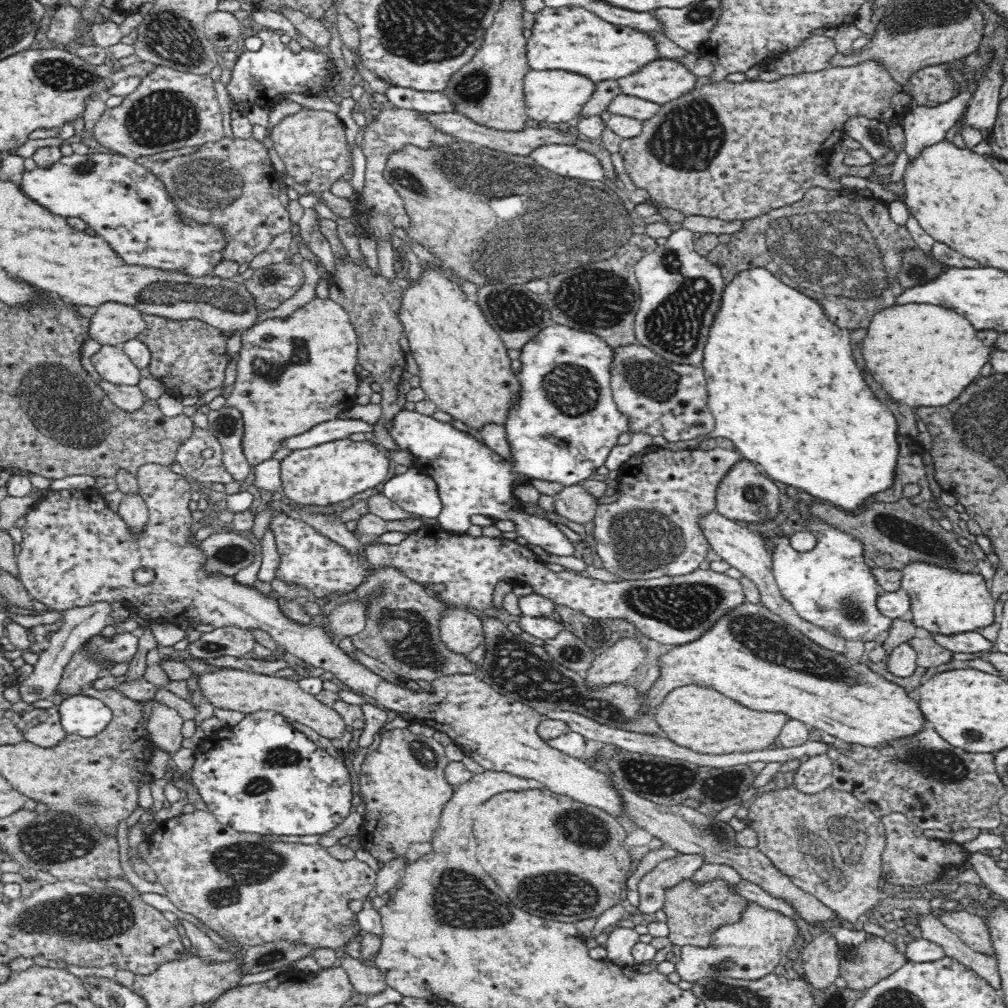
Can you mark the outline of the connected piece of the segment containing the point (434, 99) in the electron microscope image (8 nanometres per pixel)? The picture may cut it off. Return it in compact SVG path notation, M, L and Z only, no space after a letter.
M390 85L384 94L398 108L417 110L419 113L452 113L452 103L442 91L424 92Z

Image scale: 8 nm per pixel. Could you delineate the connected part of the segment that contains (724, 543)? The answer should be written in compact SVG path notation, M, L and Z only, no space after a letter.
M712 511L700 519L701 529L705 538L708 539L712 548L714 557L725 560L730 566L743 572L761 592L761 604L769 608L774 614L783 618L791 627L799 630L804 636L813 640L818 646L827 648L840 654L845 653L846 639L838 636L821 626L816 626L807 620L804 620L794 610L794 607L784 598L779 591L779 586L773 575L773 551L769 545L768 539L758 533L752 532L746 527L742 527L736 521L730 520L725 516Z

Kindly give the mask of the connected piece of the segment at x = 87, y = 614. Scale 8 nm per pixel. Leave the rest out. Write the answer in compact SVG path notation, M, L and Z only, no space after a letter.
M97 602L92 606L70 608L58 611L58 613L62 619L59 621L56 632L53 630L50 636L50 646L45 651L40 652L30 676L20 683L22 701L29 705L37 700L50 699L58 687L64 668L70 662L72 655L82 647L86 638L90 638L94 634L101 634L104 627L111 623L108 616L110 614L110 603L108 602Z

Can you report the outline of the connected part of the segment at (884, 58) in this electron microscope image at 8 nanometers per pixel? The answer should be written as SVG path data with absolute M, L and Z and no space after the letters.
M980 11L974 18L966 18L962 22L950 24L950 26L936 26L936 28L920 28L916 32L908 34L880 34L880 36L868 36L868 43L860 49L854 49L850 54L836 52L827 66L849 67L862 64L866 61L874 61L886 67L886 73L892 75L896 83L906 86L911 75L918 70L934 65L950 64L959 58L964 59L968 54L974 53L980 40L982 29L985 27L984 19Z

